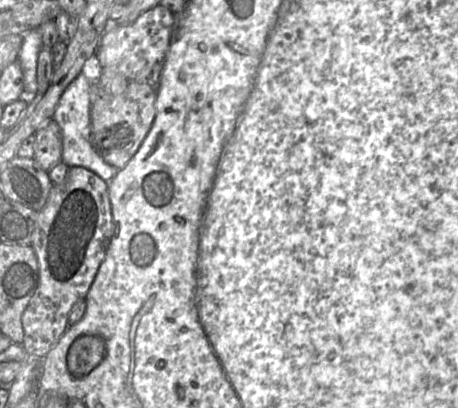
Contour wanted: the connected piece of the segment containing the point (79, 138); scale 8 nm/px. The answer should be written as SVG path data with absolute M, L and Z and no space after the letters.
M92 56L84 65L82 72L68 85L56 107L53 119L62 131L63 147L62 162L69 167L84 167L91 170L106 182L110 182L119 169L108 164L91 144L91 106L92 84L98 83L99 63L96 56Z

